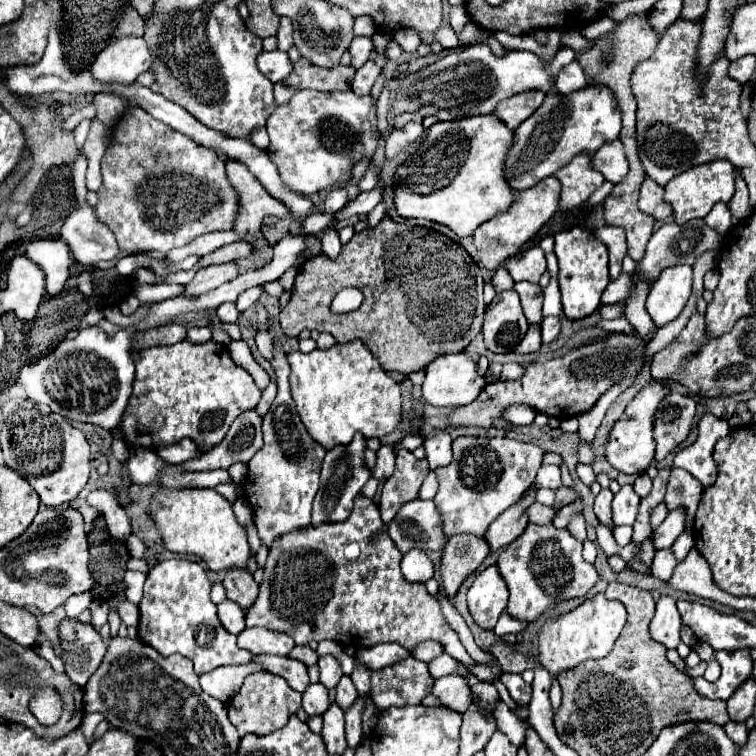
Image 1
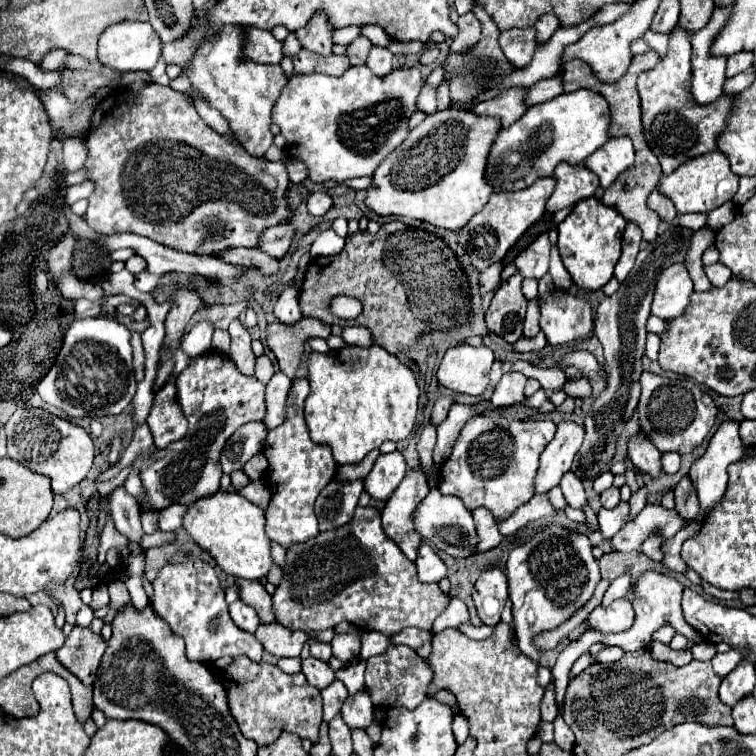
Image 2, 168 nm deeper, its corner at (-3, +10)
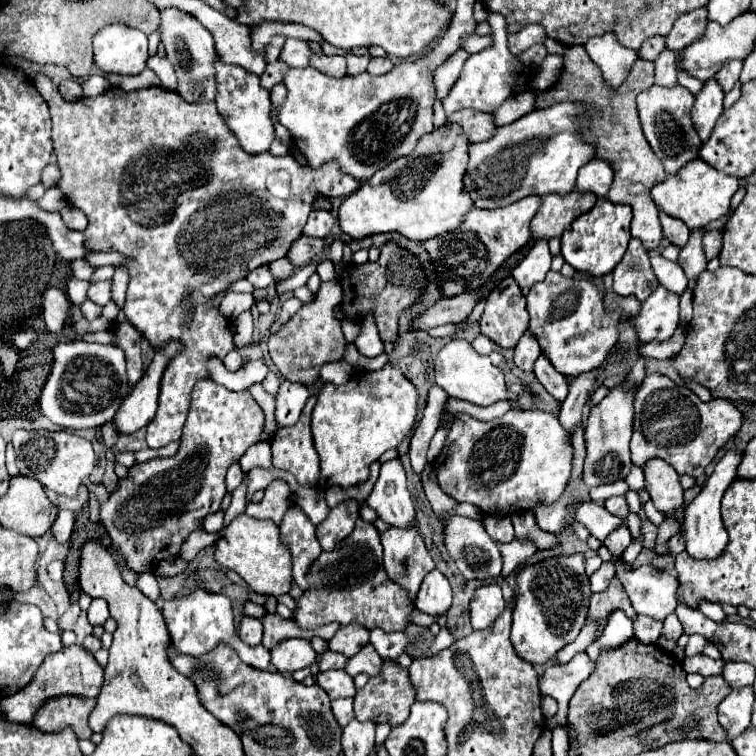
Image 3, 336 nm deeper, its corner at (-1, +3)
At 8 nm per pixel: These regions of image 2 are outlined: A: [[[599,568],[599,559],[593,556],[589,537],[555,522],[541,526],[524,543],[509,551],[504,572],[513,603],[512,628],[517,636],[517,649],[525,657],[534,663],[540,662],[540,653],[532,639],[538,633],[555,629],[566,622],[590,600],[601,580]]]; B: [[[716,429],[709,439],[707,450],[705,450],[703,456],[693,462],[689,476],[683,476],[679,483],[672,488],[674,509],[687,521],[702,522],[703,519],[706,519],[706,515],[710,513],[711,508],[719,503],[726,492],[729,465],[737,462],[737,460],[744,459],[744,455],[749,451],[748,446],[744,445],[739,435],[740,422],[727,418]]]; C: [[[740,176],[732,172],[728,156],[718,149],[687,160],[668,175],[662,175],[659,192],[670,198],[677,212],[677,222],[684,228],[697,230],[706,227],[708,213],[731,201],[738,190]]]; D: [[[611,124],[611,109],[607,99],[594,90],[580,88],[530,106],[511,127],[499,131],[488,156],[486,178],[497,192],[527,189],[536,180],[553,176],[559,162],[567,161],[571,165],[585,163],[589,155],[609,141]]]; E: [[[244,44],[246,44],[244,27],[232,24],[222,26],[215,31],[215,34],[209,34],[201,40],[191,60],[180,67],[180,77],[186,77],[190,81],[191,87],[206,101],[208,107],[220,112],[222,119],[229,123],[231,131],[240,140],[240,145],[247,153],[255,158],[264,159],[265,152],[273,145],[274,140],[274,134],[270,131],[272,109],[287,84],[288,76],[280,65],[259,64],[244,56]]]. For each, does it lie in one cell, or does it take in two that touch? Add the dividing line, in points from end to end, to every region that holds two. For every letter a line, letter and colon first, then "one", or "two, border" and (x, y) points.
A: one
B: two, border (689, 476), (699, 501), (699, 511), (693, 519)
C: two, border (708, 212), (690, 212), (678, 215)
D: one
E: one

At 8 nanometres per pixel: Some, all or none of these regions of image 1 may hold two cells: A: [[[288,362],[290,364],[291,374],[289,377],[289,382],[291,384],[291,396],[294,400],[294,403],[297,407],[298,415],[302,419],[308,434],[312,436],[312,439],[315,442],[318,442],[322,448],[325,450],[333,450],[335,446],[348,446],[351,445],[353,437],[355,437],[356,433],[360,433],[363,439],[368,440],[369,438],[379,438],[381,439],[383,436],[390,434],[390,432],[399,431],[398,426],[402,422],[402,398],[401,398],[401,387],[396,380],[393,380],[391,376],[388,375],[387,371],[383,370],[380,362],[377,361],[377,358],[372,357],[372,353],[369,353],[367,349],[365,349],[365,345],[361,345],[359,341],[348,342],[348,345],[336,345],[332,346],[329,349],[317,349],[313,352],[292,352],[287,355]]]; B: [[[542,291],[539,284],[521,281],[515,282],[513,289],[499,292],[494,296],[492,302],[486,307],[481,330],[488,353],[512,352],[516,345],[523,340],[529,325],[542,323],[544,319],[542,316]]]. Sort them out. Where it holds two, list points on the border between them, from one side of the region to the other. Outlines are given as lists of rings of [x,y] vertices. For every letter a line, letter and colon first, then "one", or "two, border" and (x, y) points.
A: one
B: two, border (512, 289), (517, 293), (524, 319), (529, 324)

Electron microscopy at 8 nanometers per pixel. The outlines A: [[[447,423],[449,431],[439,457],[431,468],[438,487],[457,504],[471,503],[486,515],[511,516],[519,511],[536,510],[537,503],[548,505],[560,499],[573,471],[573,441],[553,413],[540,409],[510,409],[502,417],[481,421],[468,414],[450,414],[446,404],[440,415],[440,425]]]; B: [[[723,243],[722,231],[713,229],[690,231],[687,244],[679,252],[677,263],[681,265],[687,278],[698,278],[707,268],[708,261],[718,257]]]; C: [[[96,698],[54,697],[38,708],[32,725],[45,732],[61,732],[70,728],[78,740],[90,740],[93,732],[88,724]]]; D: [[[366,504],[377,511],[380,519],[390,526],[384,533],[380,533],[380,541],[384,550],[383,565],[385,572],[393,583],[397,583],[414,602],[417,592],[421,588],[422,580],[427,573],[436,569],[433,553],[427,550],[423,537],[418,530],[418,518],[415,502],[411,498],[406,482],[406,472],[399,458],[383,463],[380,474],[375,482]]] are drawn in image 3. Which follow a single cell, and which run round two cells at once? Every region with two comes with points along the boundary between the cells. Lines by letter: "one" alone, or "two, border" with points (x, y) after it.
A: one
B: two, border (706, 231), (702, 235), (701, 245), (707, 262)
C: one
D: two, border (390, 526), (404, 527), (417, 526)

